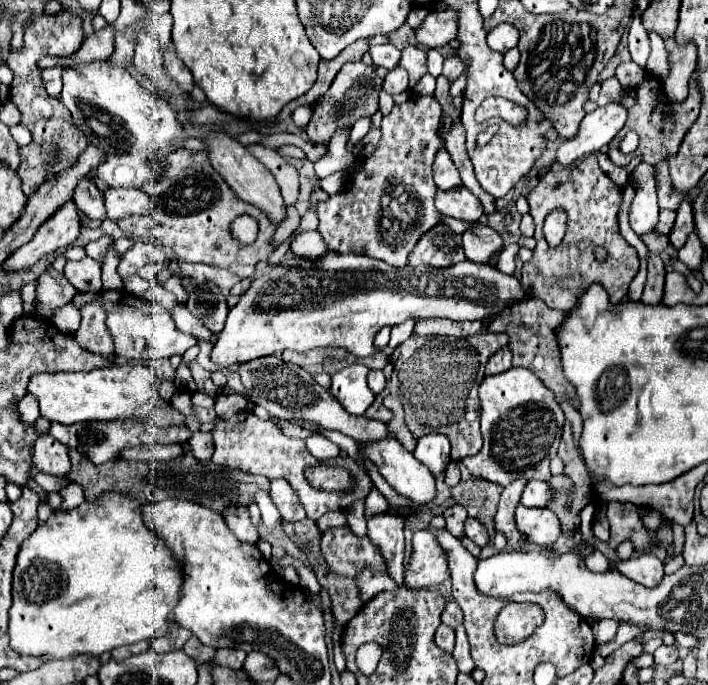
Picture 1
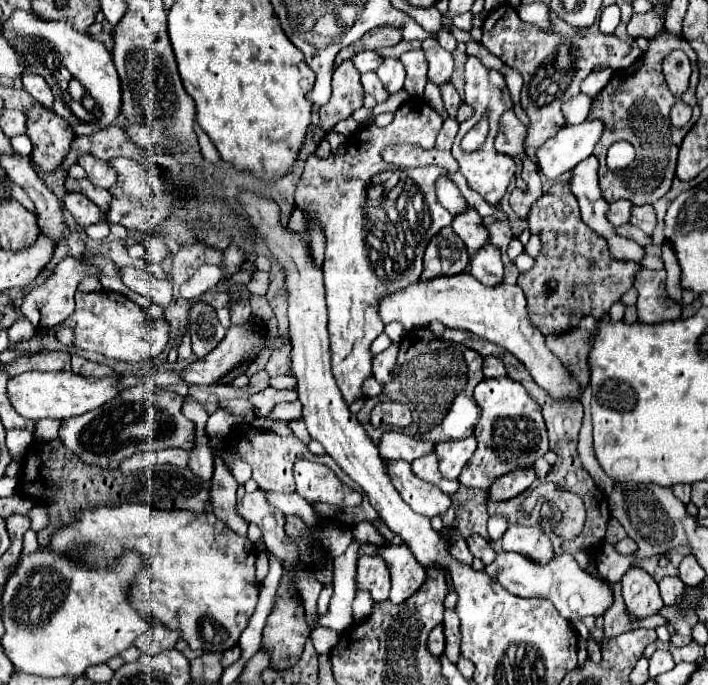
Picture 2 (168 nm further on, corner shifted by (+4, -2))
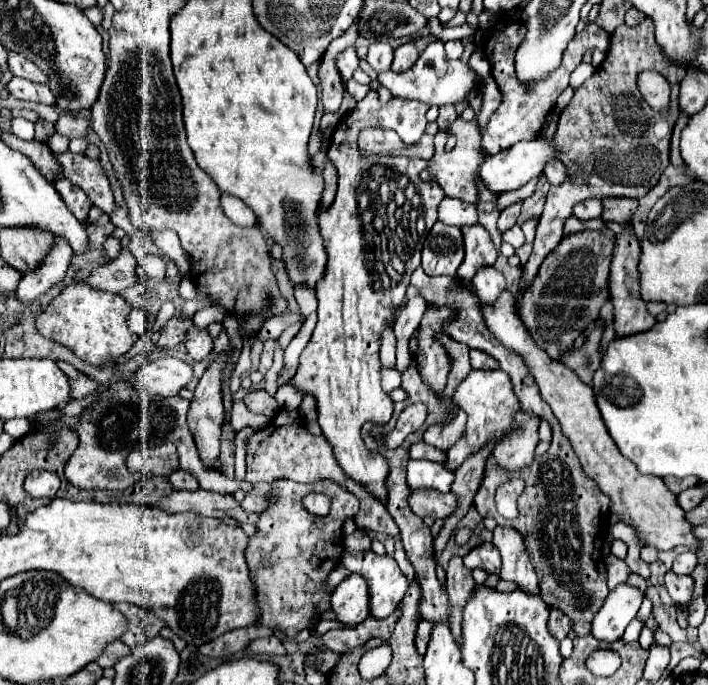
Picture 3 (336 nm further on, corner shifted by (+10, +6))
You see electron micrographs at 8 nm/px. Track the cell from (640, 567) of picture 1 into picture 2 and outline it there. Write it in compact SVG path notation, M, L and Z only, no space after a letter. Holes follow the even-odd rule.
M639 565L629 567L629 571L623 575L621 591L629 613L635 617L655 615L663 607L657 581Z

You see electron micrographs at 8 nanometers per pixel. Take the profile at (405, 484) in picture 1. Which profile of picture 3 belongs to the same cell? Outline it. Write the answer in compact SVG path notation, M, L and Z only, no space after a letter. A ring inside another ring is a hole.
M411 491L409 507L419 517L433 517L433 519L447 519L457 511L459 497L455 493L439 493L439 491Z

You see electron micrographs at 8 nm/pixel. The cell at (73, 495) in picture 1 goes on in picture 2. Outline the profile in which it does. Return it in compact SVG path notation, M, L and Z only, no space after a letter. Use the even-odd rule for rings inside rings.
M37 505L29 511L29 517L31 517L31 529L41 531L49 525L49 507L47 505Z

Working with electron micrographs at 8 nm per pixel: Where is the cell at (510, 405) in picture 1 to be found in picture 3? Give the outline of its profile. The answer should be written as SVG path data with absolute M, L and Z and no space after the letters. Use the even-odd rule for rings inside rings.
M471 371L455 389L453 393L453 403L467 413L467 423L465 423L465 437L453 445L453 449L447 451L447 461L465 461L471 453L477 453L487 439L499 441L513 423L513 415L521 409L517 397L513 395L511 379L505 371Z

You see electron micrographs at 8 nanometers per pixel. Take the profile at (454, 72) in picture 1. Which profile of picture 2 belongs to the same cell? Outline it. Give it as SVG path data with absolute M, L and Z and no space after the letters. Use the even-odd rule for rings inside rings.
M447 81L447 85L439 87L441 89L441 95L443 95L443 101L445 101L445 109L449 113L449 117L455 117L457 115L457 109L461 105L461 97L455 89L455 85L451 81Z

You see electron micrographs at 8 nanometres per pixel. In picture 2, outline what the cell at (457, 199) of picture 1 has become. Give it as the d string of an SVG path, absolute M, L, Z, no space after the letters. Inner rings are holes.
M467 207L463 213L459 213L459 217L453 217L453 223L451 223L453 231L465 241L467 245L467 251L469 255L473 257L475 251L479 247L483 247L489 239L489 233L487 229L481 225L481 217L479 213L473 209L473 207Z

